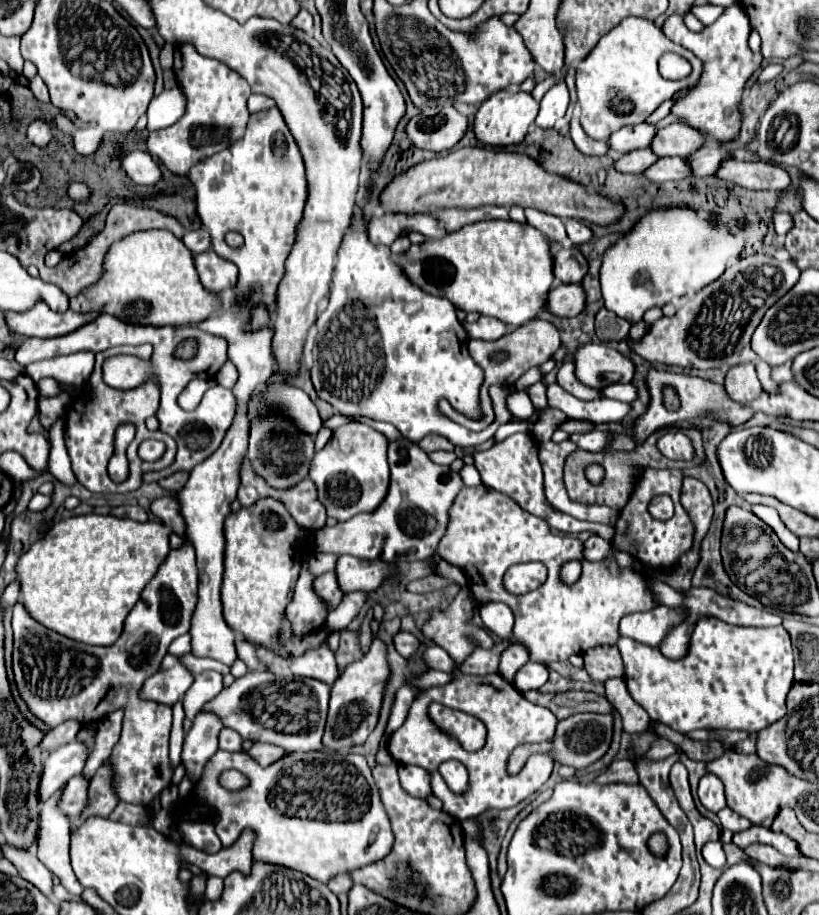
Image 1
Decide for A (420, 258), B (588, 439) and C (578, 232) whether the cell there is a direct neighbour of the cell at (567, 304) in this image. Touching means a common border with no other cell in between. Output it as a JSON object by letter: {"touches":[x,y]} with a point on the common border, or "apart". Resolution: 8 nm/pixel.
{"A":{"touches":[546,295]},"B":"apart","C":"apart"}

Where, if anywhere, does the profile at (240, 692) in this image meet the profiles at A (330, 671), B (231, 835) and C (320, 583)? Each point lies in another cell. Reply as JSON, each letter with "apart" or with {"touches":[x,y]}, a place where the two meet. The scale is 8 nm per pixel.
{"A":{"touches":[309,677]},"B":{"touches":[305,751]},"C":"apart"}

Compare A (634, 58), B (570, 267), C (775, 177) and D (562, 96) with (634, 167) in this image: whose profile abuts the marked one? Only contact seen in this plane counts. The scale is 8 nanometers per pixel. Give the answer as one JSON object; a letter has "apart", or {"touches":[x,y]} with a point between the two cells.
{"A":"apart","B":"apart","C":"apart","D":"apart"}

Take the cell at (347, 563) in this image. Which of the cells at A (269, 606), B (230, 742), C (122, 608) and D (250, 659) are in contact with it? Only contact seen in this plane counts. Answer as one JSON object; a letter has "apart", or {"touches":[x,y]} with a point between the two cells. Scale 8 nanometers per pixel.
{"A":"apart","B":"apart","C":"apart","D":"apart"}

